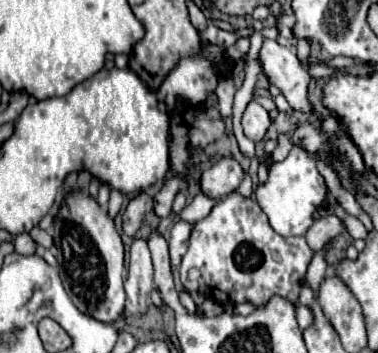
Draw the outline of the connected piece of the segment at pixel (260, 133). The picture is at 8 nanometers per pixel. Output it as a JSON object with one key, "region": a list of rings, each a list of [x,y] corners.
{"region":[[[251,101],[247,105],[247,109],[245,109],[245,113],[243,113],[243,121],[241,123],[243,123],[245,135],[251,141],[259,143],[265,137],[267,129],[271,127],[271,117],[269,117],[269,113],[261,105],[257,105],[255,101]]]}

